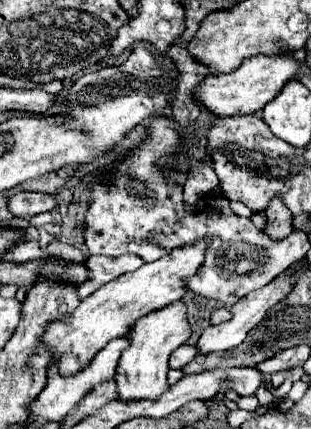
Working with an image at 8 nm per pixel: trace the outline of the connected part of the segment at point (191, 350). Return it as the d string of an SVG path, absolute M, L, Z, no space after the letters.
M182 345L178 347L172 355L170 355L170 367L172 369L182 369L188 361L192 361L196 357L196 347L192 345Z

